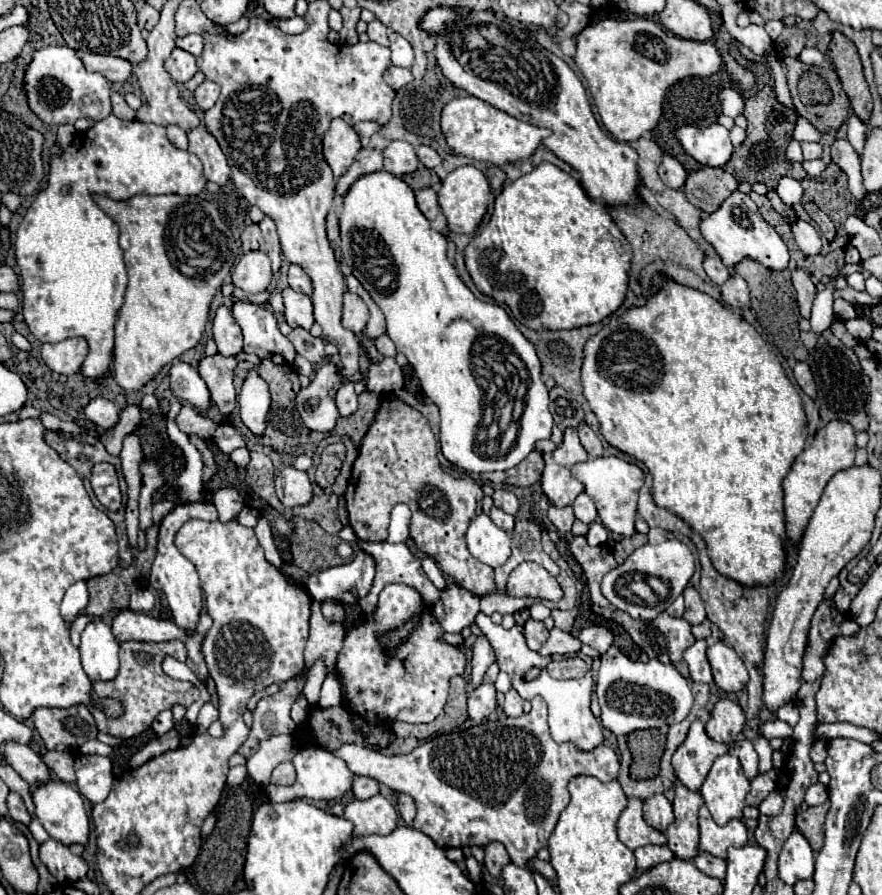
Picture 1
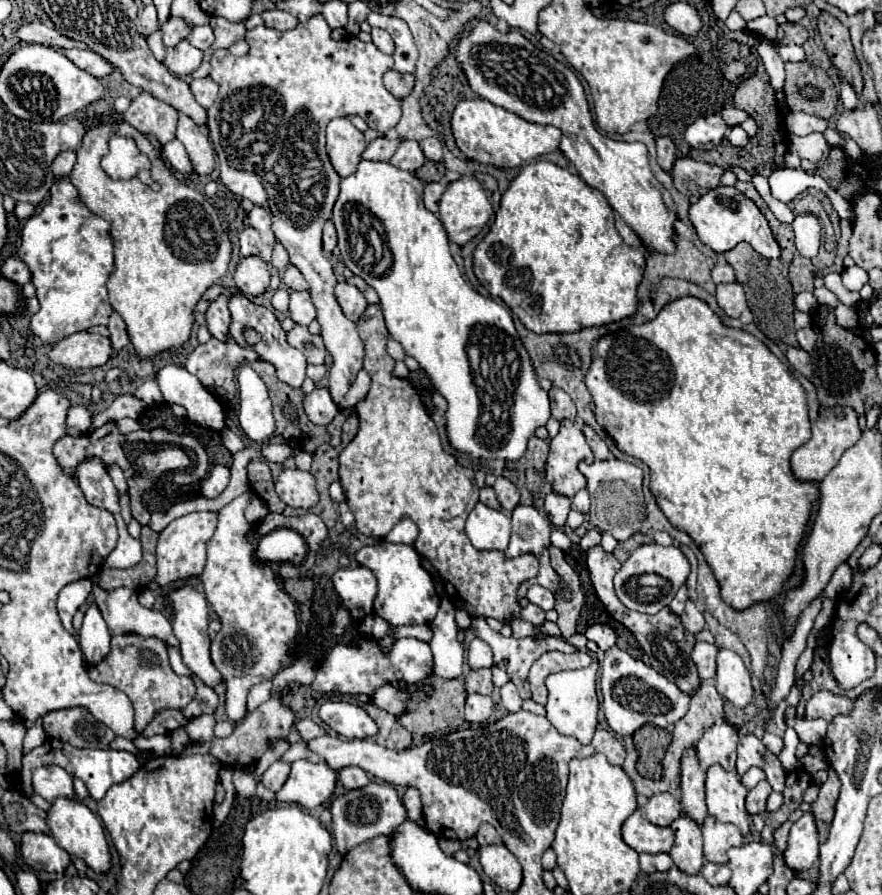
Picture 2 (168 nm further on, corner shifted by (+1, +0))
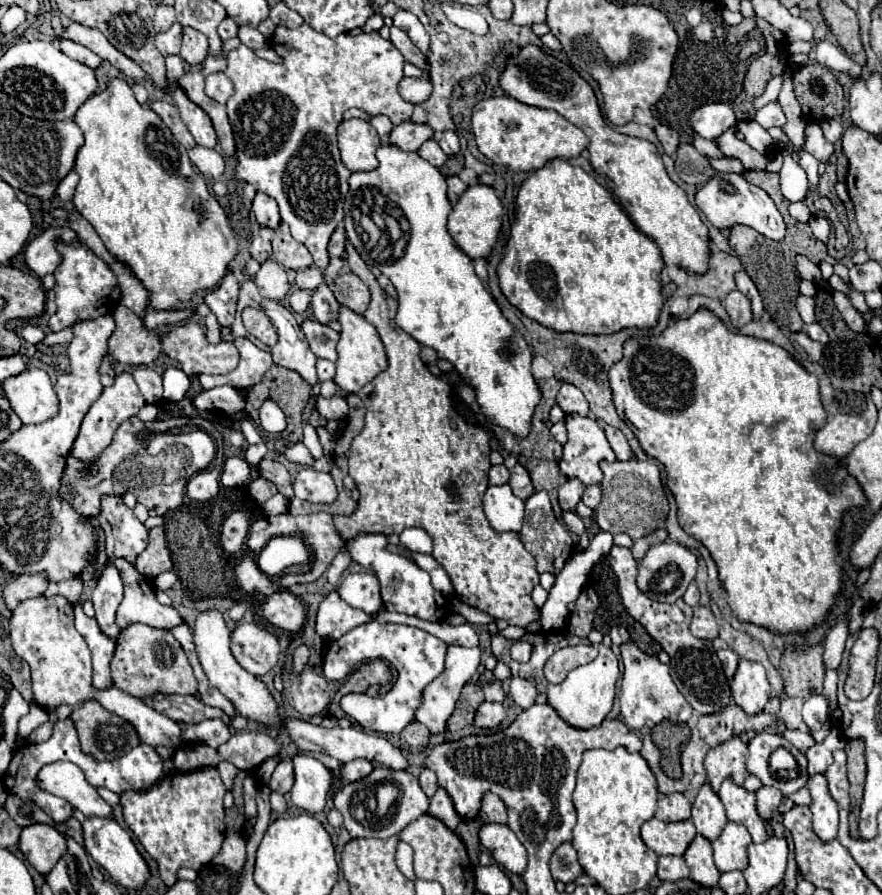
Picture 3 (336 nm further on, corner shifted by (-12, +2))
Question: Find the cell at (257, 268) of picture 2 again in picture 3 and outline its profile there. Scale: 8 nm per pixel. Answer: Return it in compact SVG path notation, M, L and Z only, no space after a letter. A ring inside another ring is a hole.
M267 259L259 273L253 277L257 289L259 289L259 295L267 297L267 299L283 299L287 293L289 293L289 283L287 283L287 275L285 275L285 269L275 263L273 259Z

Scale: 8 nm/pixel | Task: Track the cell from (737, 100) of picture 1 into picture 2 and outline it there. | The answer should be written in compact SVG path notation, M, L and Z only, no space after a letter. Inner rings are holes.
M726 109L726 111L722 111L722 117L724 117L724 121L726 121L726 125L730 125L730 127L734 127L734 125L740 125L740 123L744 123L750 115L746 113L746 111L740 111L740 109Z

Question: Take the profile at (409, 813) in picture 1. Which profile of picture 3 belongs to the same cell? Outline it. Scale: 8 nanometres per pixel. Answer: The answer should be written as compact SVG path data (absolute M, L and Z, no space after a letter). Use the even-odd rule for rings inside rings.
M425 767L425 769L421 771L421 775L419 775L419 783L421 783L421 789L425 791L427 797L433 797L435 791L439 789L439 787L437 787L437 779L435 779L435 773L433 773L431 769L427 769L427 767Z

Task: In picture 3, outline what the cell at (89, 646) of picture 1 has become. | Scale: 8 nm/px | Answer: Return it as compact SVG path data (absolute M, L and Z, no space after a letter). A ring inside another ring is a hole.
M107 565L93 591L93 605L95 605L95 619L103 635L107 635L111 641L115 641L121 633L121 629L115 623L115 611L121 599L123 599L123 583L119 571L113 565Z

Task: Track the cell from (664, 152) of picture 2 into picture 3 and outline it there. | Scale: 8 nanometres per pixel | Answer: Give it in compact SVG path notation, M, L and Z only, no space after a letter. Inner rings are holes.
M657 123L655 125L655 133L657 133L657 137L659 137L661 145L663 145L663 151L669 157L673 157L675 151L677 151L677 147L679 147L679 135L677 135L677 131L671 129L671 127L667 127L667 125L659 125Z

